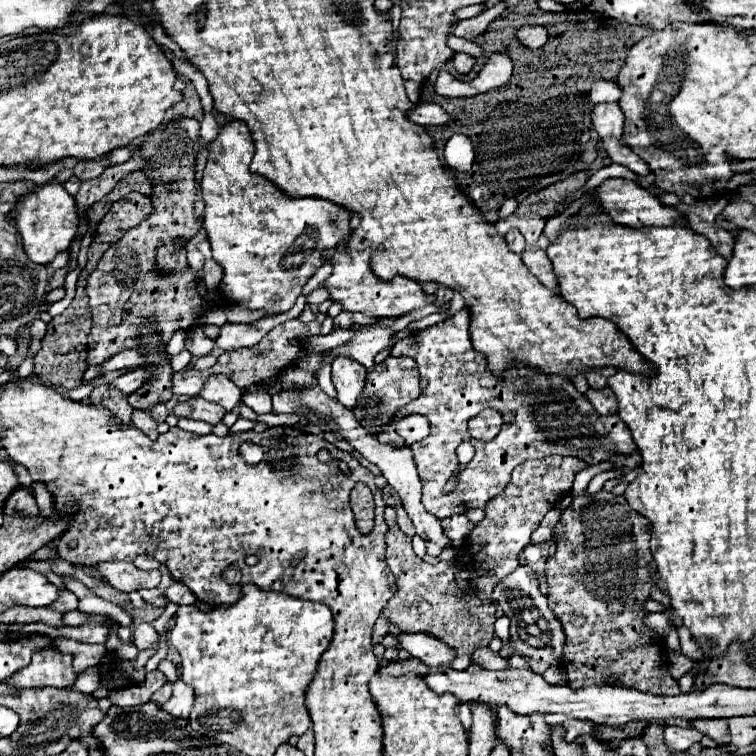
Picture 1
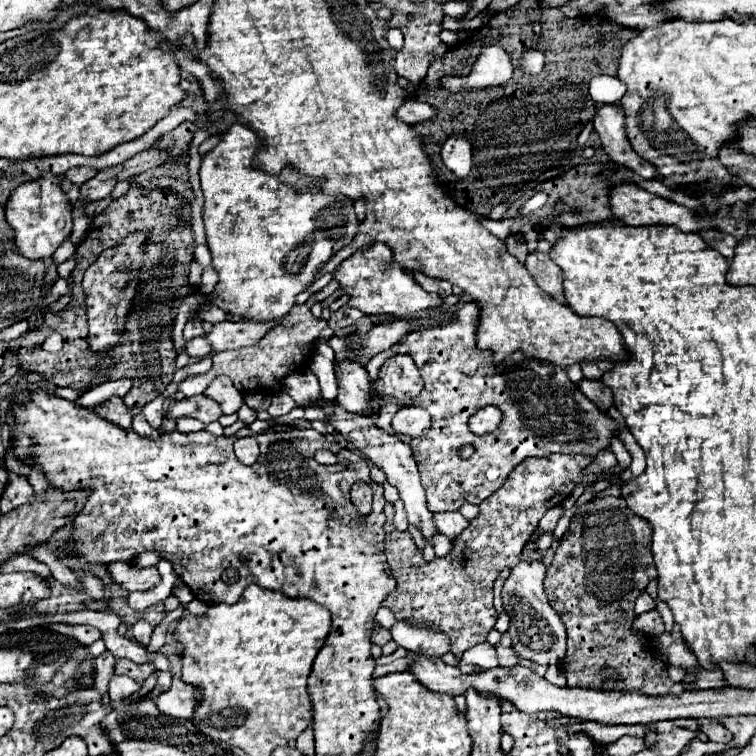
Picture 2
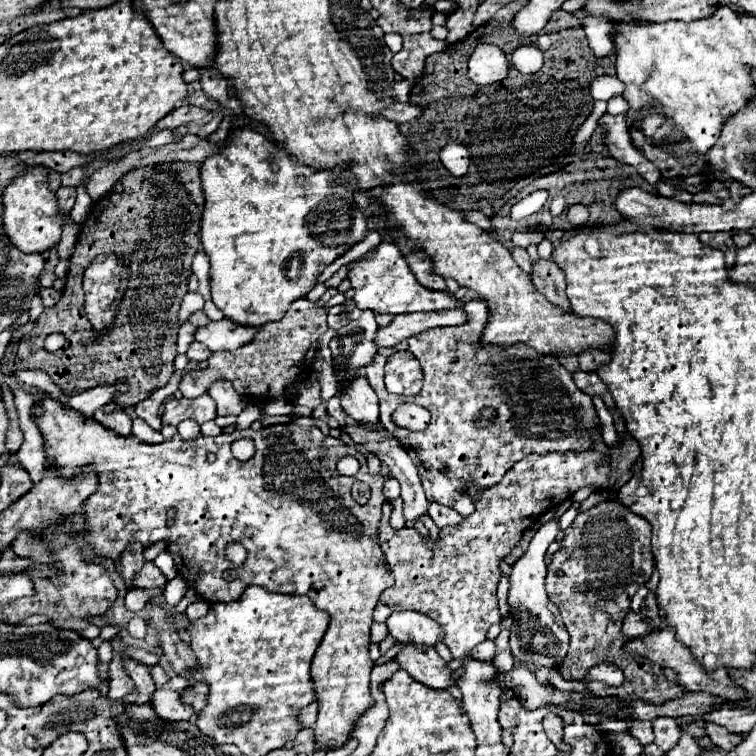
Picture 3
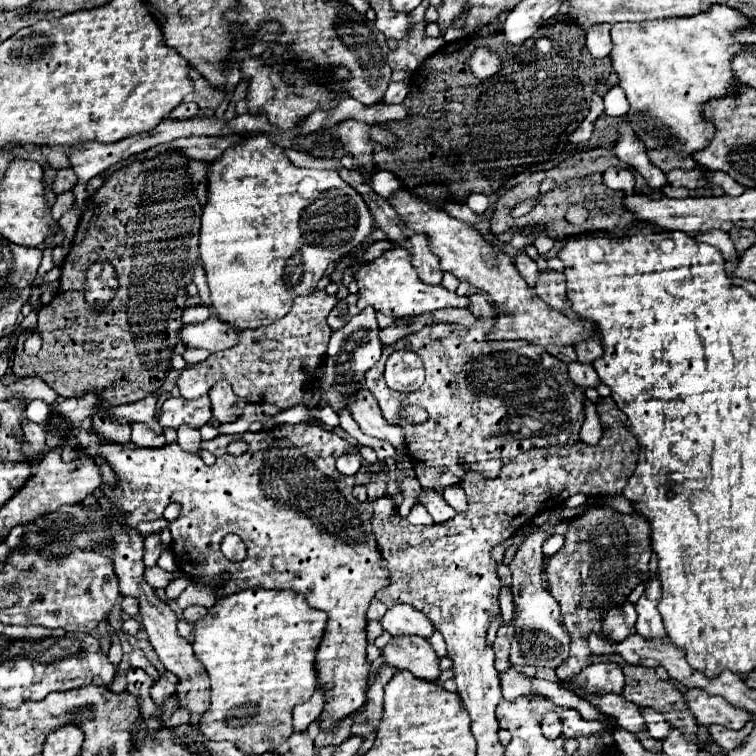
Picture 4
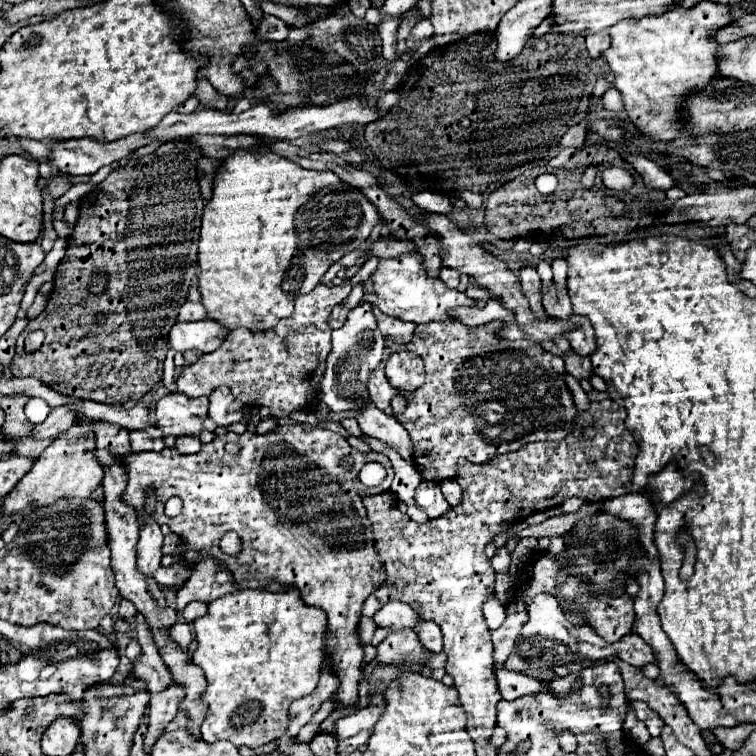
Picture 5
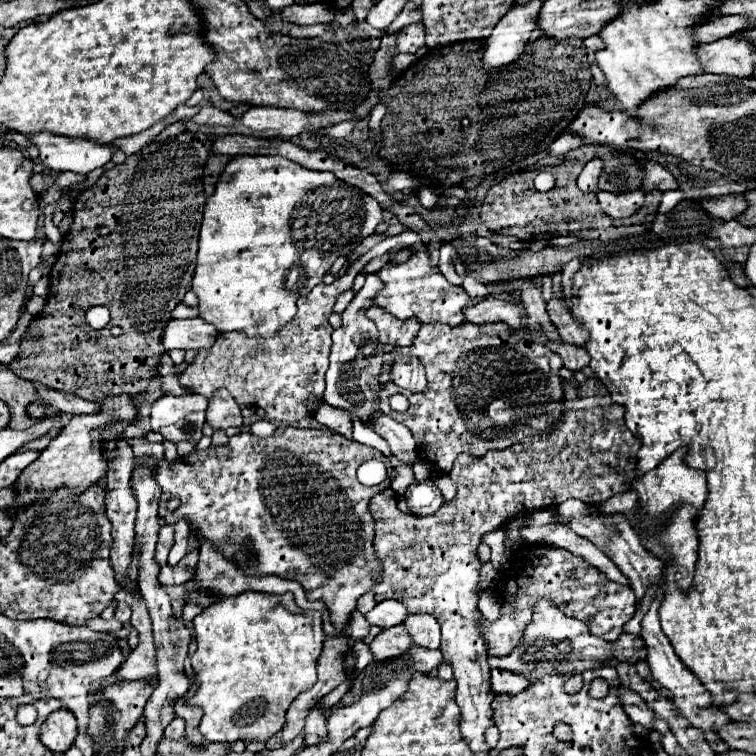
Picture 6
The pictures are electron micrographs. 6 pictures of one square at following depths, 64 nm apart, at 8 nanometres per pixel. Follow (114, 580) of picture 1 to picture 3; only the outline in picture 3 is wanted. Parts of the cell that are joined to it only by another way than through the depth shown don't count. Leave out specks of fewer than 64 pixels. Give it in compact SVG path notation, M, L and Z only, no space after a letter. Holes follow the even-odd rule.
M146 562L132 580L132 588L162 588L164 584L166 584L164 574L152 562Z

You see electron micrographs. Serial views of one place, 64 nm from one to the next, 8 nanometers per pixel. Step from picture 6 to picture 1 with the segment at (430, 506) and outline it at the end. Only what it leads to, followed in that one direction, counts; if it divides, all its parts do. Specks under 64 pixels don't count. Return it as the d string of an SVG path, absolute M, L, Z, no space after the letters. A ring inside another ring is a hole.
M456 514L456 516L444 518L442 528L444 528L444 534L454 542L454 548L460 548L464 538L474 530L474 524L464 514Z

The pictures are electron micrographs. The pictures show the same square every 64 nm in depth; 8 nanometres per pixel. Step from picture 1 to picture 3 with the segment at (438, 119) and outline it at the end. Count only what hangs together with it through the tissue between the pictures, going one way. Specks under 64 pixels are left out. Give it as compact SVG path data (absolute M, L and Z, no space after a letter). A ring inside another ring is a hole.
M406 102L406 104L392 104L386 112L384 112L384 116L388 118L388 120L394 120L394 122L410 122L410 120L414 120L414 118L418 118L418 116L422 116L422 108L420 106L416 106L416 104L410 104L410 102Z

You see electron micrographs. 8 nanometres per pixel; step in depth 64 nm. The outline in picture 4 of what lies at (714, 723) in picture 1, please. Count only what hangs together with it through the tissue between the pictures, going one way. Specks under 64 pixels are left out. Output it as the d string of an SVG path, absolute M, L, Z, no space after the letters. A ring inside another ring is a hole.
M708 726L708 730L710 730L710 736L712 736L712 740L724 750L724 752L730 752L730 750L734 750L736 746L740 746L742 744L742 730L726 730L724 726Z

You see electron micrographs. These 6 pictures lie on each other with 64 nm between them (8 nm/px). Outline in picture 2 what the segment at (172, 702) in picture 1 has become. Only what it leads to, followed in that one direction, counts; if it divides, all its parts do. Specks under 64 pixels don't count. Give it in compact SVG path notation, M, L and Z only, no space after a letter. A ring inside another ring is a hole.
M176 682L172 688L160 696L154 698L160 712L172 718L192 718L192 712L196 708L196 694L190 684Z

